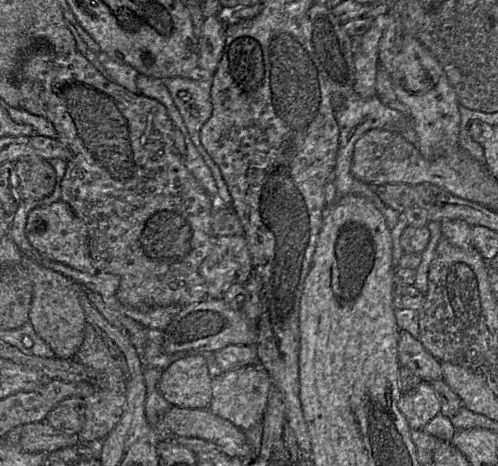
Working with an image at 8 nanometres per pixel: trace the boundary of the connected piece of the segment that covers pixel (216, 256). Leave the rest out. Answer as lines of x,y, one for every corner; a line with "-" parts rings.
244,235
216,237
199,272
208,287
206,298
222,298
231,285
244,285
252,274
252,261

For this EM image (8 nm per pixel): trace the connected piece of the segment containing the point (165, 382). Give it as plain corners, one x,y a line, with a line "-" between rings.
186,355
162,371
158,389
173,406
205,409
212,399
211,377
202,355

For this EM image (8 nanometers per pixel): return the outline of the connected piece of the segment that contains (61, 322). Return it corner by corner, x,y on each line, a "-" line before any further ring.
23,256
20,265
26,270
33,285
29,322
37,335
51,347
56,357
72,358
83,342
86,325
86,319
79,303
79,293
82,287
31,258

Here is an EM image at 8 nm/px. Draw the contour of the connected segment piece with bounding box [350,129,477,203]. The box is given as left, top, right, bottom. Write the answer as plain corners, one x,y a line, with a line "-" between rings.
383,129
367,131
354,144
350,171
352,176
365,184
417,184
429,183
452,195
477,203
477,187
462,177
450,164
446,156
426,160
418,148
401,134

